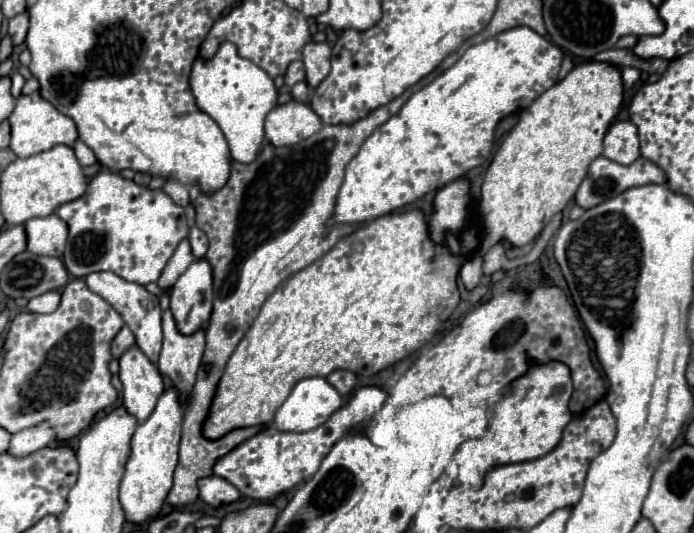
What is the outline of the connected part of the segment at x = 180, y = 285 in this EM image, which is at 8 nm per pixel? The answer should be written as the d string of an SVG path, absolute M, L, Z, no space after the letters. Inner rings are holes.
M199 259L199 261L193 261L189 265L189 269L173 285L171 313L175 317L179 333L193 335L193 333L197 333L201 329L207 329L211 309L213 309L213 275L211 275L211 265L205 259Z

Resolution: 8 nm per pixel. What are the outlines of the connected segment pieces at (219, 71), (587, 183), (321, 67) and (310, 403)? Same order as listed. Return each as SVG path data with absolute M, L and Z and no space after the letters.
M223 43L213 59L195 61L191 71L191 91L195 95L197 107L211 115L221 127L229 143L231 157L239 163L251 163L265 139L265 117L277 105L277 89L273 79L253 61L239 57L233 43Z
M601 155L591 163L587 177L577 189L575 201L583 209L591 209L625 189L647 183L665 183L665 173L655 163L639 157L631 165L619 165Z
M307 43L303 47L303 63L307 71L307 83L311 87L317 87L331 69L331 47L327 43Z
M325 377L301 379L275 413L279 431L309 431L323 425L343 405L341 395Z

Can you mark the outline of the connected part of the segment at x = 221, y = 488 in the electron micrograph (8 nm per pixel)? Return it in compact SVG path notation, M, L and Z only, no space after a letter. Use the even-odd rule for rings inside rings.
M209 475L199 479L199 497L209 505L209 507L223 507L229 505L233 501L239 499L239 491L235 485L231 485L229 481L217 477L217 475Z

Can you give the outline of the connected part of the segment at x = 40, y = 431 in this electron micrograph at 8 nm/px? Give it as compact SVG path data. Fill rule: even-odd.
M47 425L29 427L29 429L23 429L11 437L11 445L7 451L13 457L27 457L43 447L49 447L53 443L53 437L55 437L55 433Z

